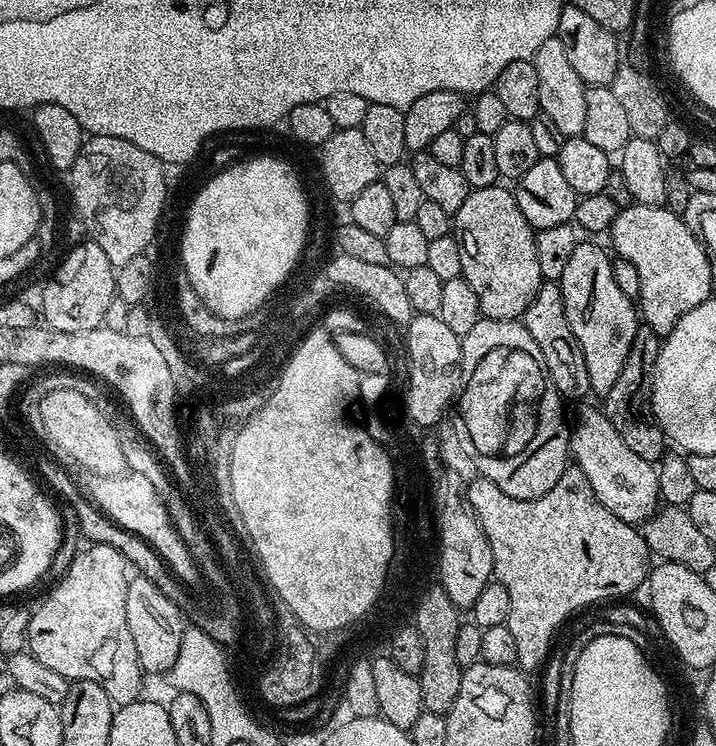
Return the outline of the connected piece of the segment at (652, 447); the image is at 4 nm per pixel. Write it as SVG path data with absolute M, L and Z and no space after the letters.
M641 323L636 329L634 346L622 366L622 374L618 374L614 386L610 386L610 390L603 393L602 396L602 400L604 400L602 410L606 414L606 418L610 418L614 430L618 430L618 434L622 434L622 442L626 442L626 446L630 446L630 450L634 450L634 454L638 454L638 458L646 458L646 462L655 465L659 465L660 459L664 457L666 451L664 431L659 426L636 428L636 416L632 413L632 407L636 404L636 395L639 394L640 387L643 384L645 387L646 373L649 371L661 343L661 337L657 336L656 331L648 324Z

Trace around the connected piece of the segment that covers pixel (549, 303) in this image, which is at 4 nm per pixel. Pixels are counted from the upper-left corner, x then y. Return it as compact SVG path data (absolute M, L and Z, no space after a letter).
M541 283L538 294L534 294L534 302L526 306L522 322L526 330L530 330L530 338L534 338L538 350L542 350L542 358L546 358L546 370L550 370L556 393L565 401L580 400L589 395L592 387L590 378L586 378L586 358L582 358L582 346L578 346L578 338L574 338L570 322L566 322L566 302L562 302L559 283Z

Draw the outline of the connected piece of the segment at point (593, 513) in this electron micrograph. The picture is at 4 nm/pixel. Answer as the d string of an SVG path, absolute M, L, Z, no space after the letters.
M568 474L545 496L533 500L510 498L510 494L498 490L494 482L483 478L475 479L467 481L466 489L474 514L489 540L494 558L492 570L495 583L506 586L510 594L512 609L507 625L518 645L516 664L525 674L539 673L553 647L552 635L563 626L567 616L574 615L579 608L584 608L595 600L628 596L639 584L641 587L645 583L650 571L650 553L644 541L644 533L637 525L622 522L622 518L610 514L610 510L598 503L595 496L572 488L571 475Z

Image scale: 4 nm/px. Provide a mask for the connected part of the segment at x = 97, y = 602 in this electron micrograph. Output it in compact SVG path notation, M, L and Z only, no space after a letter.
M89 543L73 558L64 572L64 577L48 592L40 605L31 609L29 618L27 651L50 667L55 673L64 675L69 681L89 680L98 682L112 700L113 705L129 704L141 699L140 687L146 673L140 667L138 653L130 636L126 622L126 594L130 579L130 565L126 557L106 544Z

